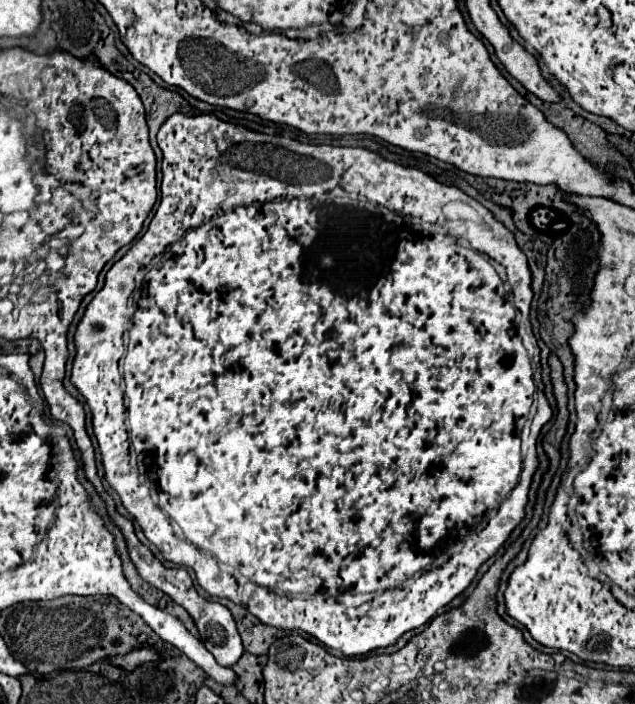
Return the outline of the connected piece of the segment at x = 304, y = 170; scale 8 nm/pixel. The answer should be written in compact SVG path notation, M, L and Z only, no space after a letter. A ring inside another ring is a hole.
M174 113L174 115L170 115L170 119L166 119L164 125L162 125L160 131L158 131L158 145L160 145L160 149L162 149L162 153L164 153L164 159L162 159L162 175L164 175L164 177L162 177L162 201L160 201L160 209L156 209L154 219L152 219L152 223L150 223L146 233L130 247L130 251L128 251L120 261L116 261L116 263L108 269L104 287L94 295L94 299L92 299L90 305L86 307L86 311L84 311L84 315L82 315L78 327L76 327L76 333L74 333L76 357L74 357L74 361L72 361L70 383L80 391L80 395L86 399L86 405L90 407L90 413L92 413L92 429L98 441L100 455L102 455L104 479L106 479L106 483L110 485L110 489L118 493L118 497L120 497L122 505L126 507L126 511L130 513L130 517L140 525L140 529L142 529L142 533L146 535L146 539L148 539L152 545L158 547L158 551L162 553L162 557L164 557L164 559L170 559L172 563L176 563L176 565L180 565L180 567L192 569L192 571L196 573L198 585L200 585L206 593L210 593L212 597L220 597L220 599L224 597L224 599L234 601L236 605L246 607L246 609L248 609L256 619L260 619L264 625L272 625L272 627L278 627L278 629L284 629L284 631L300 629L300 631L304 631L304 633L310 633L310 635L316 637L320 643L324 643L326 647L330 647L330 649L334 649L334 651L340 651L340 653L346 655L346 657L354 657L354 655L362 657L362 655L368 655L368 653L374 651L374 649L388 647L388 645L396 643L398 637L400 637L402 633L426 625L426 623L436 615L438 609L442 609L442 607L448 605L454 597L458 597L458 595L472 583L472 579L476 577L480 565L482 565L484 561L488 561L492 555L496 555L496 551L506 543L506 539L510 537L510 533L512 533L512 531L520 525L520 521L524 519L524 513L526 513L524 509L526 509L526 503L528 503L528 491L530 491L533 475L539 464L536 450L537 438L542 427L550 421L553 416L552 409L544 394L544 387L541 384L538 386L537 390L537 412L532 420L530 435L528 439L521 444L520 453L520 433L522 433L522 427L524 427L524 423L526 423L526 419L528 419L528 415L530 415L530 407L532 407L532 401L534 401L532 395L534 395L534 389L536 389L536 387L534 387L534 379L532 379L530 357L528 357L528 351L526 351L524 345L522 345L522 339L520 339L518 331L516 331L516 325L514 325L516 313L514 313L512 305L508 303L508 295L510 299L512 299L512 295L514 295L514 305L516 305L516 309L518 309L522 321L524 321L526 325L530 325L530 319L528 319L528 317L530 317L530 303L532 303L534 291L532 291L532 273L530 273L526 255L518 249L512 231L508 231L500 221L494 219L494 215L492 215L484 205L480 205L476 199L472 199L470 195L466 195L466 193L460 191L458 187L454 187L454 185L442 185L442 183L438 183L434 177L426 175L426 173L420 171L420 169L410 169L410 167L402 167L402 165L398 165L398 163L386 161L386 159L382 159L378 153L368 151L368 149L362 149L362 147L306 145L306 143L294 141L294 139L284 139L284 137L276 137L276 135L266 135L266 133L260 133L260 131L252 131L252 129L248 129L248 127L244 127L244 125L234 125L234 123L220 121L220 119L214 117L212 113L202 113L202 115ZM336 187L344 189L346 193L356 193L356 195L364 195L364 197L350 197L350 199L348 199L344 193L322 193L322 191L332 191L332 189L336 189ZM286 193L304 193L304 197L306 197L306 193L314 193L314 195L308 197L308 199L298 199L298 197L294 197L294 199L290 199L290 201L288 201L288 199L278 199L278 197L288 197ZM458 201L468 203L470 209L468 209L462 217L458 217L458 219L448 219L448 217L442 213L442 207L446 207L448 203L458 203ZM442 225L448 229L448 233L442 231L442 229L444 229ZM296 229L300 229L298 233L302 233L302 235L292 237L292 233L296 233ZM450 235L454 235L454 237L466 237L466 239L472 243L474 251L472 251L472 249L466 249L466 247L460 247L460 245L456 243L456 239L450 237ZM350 249L356 249L356 251L366 249L366 253L372 255L372 257L342 257L342 253L350 253ZM158 253L162 253L160 261L156 263L156 267L152 267L152 269L146 273L146 277L144 277L140 289L134 291L134 275L136 275L144 265L148 265L148 263L152 261L152 257L156 257ZM506 279L508 279L508 283L510 283L510 287L512 287L512 295L507 287ZM132 291L134 291L136 311L134 311L134 315L130 317L130 323L128 323L126 303L128 303L128 297L132 295ZM126 329L130 329L130 345L128 345L128 351L126 351L126 357L124 357L124 375L122 375L122 377L124 377L124 381L126 381L124 395L128 397L128 409L124 409L124 401L122 401L124 397L122 397L122 389L120 389L120 371L118 371L118 361L120 361L120 357L122 357L122 353L124 353L122 333L124 333ZM126 427L128 427L128 433L130 433L130 443L132 443L132 447L134 447L134 451L136 451L136 465L130 463ZM470 529L474 529L474 531L470 533L470 537L466 539L466 545L462 547L462 535L460 535L460 533L470 531Z

